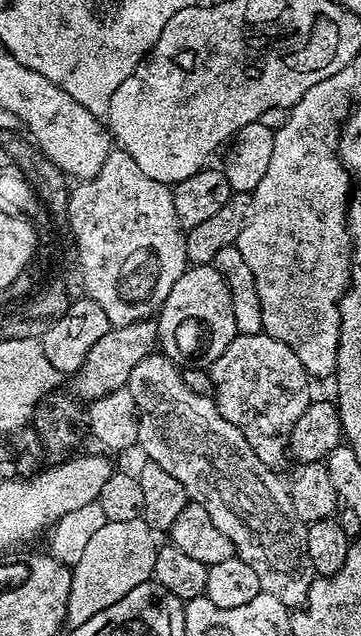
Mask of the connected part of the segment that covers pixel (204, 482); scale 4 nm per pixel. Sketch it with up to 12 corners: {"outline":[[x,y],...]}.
{"outline":[[162,354],[125,385],[138,447],[262,591],[307,601],[307,541],[245,434]]}

